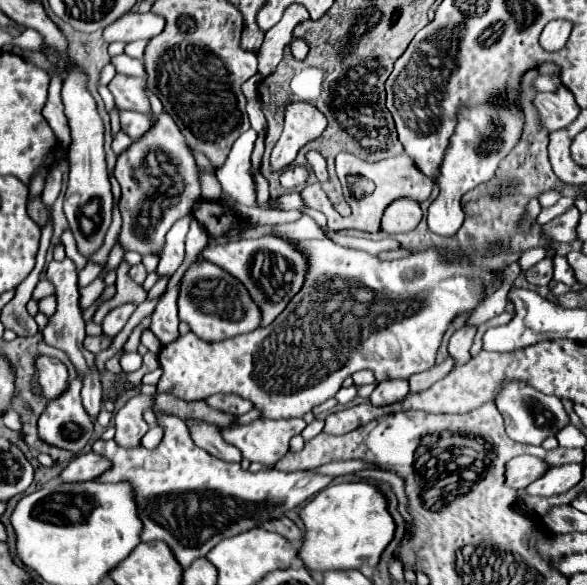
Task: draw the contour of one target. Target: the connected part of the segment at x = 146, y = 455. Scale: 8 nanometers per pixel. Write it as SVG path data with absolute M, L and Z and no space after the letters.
M159 411L155 413L159 417L159 425L165 429L165 435L153 451L143 447L123 449L115 441L103 439L93 443L91 449L111 461L105 475L99 475L95 481L131 483L135 503L139 505L139 519L143 523L141 541L167 543L181 567L189 567L221 539L243 533L261 521L285 515L289 509L311 499L333 479L327 475L315 475L313 471L243 471L239 463L219 461L207 451L195 447L189 429L181 419Z

